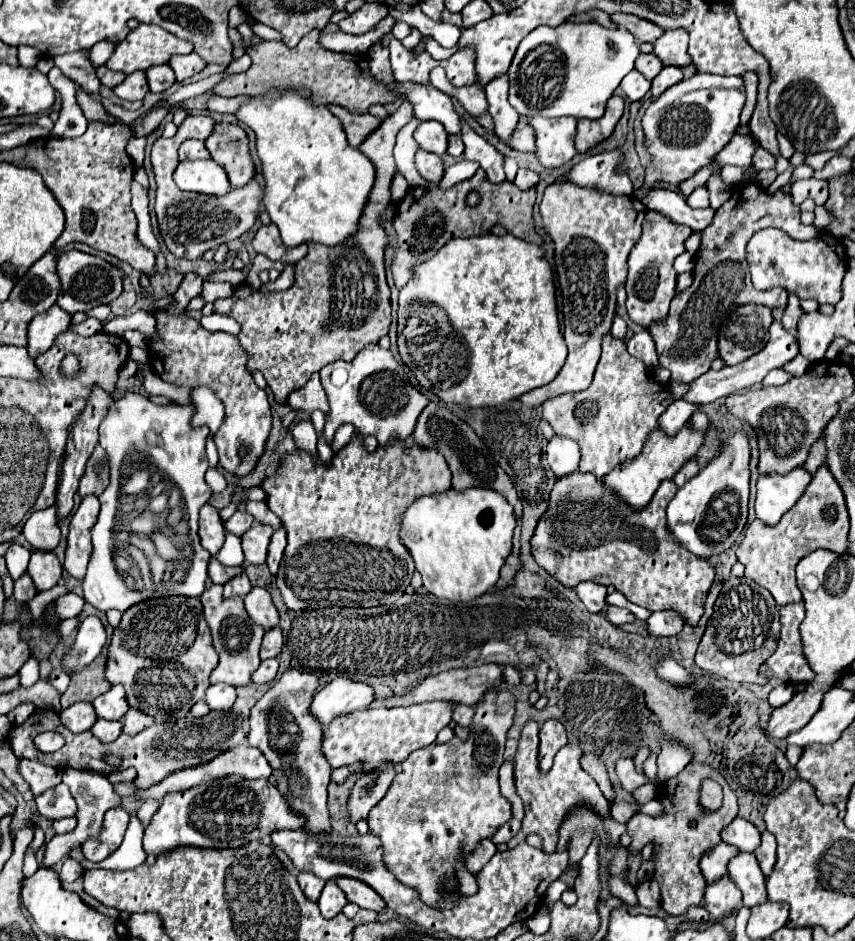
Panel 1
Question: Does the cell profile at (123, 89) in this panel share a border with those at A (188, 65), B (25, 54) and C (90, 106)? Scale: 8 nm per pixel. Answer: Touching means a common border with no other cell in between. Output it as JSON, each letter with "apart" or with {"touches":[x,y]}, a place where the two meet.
{"A":"apart","B":"apart","C":"apart"}

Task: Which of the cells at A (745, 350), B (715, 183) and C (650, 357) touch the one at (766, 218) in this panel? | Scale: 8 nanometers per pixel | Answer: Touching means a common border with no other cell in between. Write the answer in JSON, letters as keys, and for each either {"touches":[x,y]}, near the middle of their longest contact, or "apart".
{"A":{"touches":[729,313]},"B":{"touches":[726,200]},"C":{"touches":[655,345]}}

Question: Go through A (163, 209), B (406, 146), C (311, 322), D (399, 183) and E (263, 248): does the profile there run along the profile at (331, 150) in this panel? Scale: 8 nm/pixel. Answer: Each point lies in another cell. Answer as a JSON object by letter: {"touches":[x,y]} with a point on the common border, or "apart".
{"A":{"touches":[263,196]},"B":"apart","C":{"touches":[362,212]},"D":"apart","E":{"touches":[280,235]}}

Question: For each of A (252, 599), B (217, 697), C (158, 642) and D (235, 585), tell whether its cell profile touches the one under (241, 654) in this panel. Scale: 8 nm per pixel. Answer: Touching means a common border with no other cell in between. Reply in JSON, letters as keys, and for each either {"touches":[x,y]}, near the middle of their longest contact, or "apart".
{"A":{"touches":[250,616]},"B":{"touches":[223,683]},"C":{"touches":[211,638]},"D":{"touches":[229,597]}}

